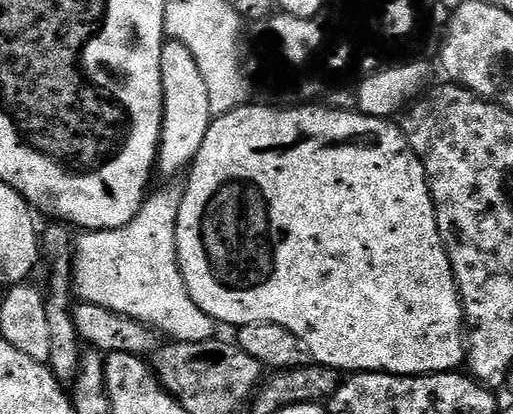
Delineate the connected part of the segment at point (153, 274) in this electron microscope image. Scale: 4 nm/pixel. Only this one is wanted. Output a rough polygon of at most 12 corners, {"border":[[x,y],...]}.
{"border":[[181,184],[126,227],[79,234],[80,301],[211,341],[177,261]]}

